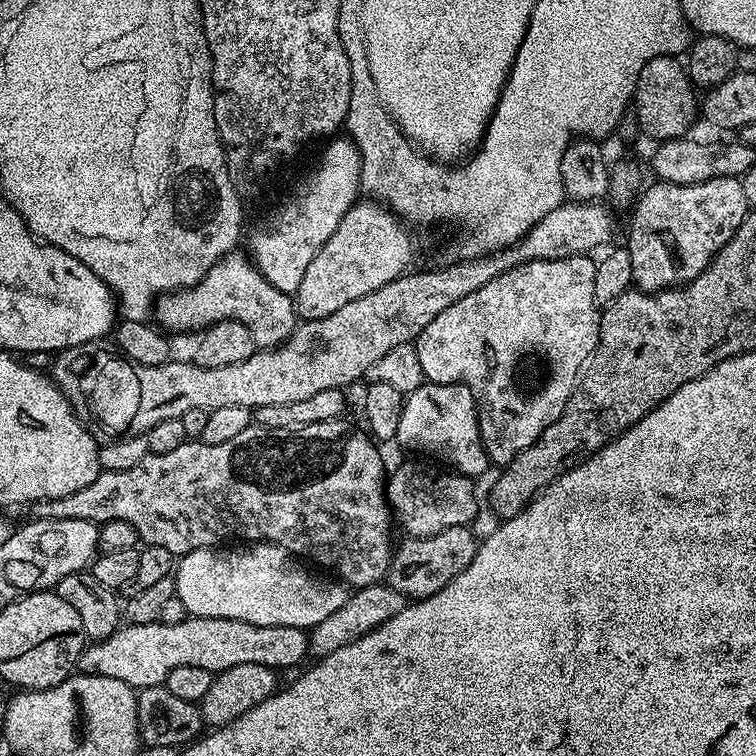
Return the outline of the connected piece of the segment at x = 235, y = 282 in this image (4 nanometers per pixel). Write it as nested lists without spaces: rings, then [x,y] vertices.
[[[228,252],[194,287],[183,291],[184,313],[180,320],[188,330],[206,328],[219,320],[237,320],[246,326],[246,330],[250,330],[250,338],[254,338],[257,349],[278,348],[291,338],[298,327],[296,301],[289,293],[266,282],[256,265],[241,252]]]

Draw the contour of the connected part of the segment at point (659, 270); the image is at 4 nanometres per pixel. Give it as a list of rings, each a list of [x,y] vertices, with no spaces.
[[[735,176],[710,178],[701,184],[652,182],[649,188],[647,185],[631,209],[632,221],[628,224],[626,247],[630,254],[630,266],[634,266],[633,285],[641,292],[663,292],[665,288],[674,288],[698,278],[722,246],[734,238],[749,211],[744,181]]]

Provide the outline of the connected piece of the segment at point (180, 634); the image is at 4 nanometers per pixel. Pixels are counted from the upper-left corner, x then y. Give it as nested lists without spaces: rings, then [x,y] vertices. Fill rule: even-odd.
[[[189,616],[173,624],[125,623],[110,638],[89,643],[78,661],[81,673],[118,678],[131,688],[158,688],[178,666],[202,666],[213,674],[254,662],[273,670],[292,668],[309,655],[309,633],[294,626],[254,626],[230,618]]]

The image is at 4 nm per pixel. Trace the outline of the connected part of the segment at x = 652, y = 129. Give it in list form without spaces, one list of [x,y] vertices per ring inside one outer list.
[[[656,57],[642,67],[638,76],[634,97],[634,107],[640,131],[646,137],[653,136],[653,141],[679,140],[687,137],[688,132],[698,120],[698,95],[692,80],[688,76],[687,67],[677,57]]]

